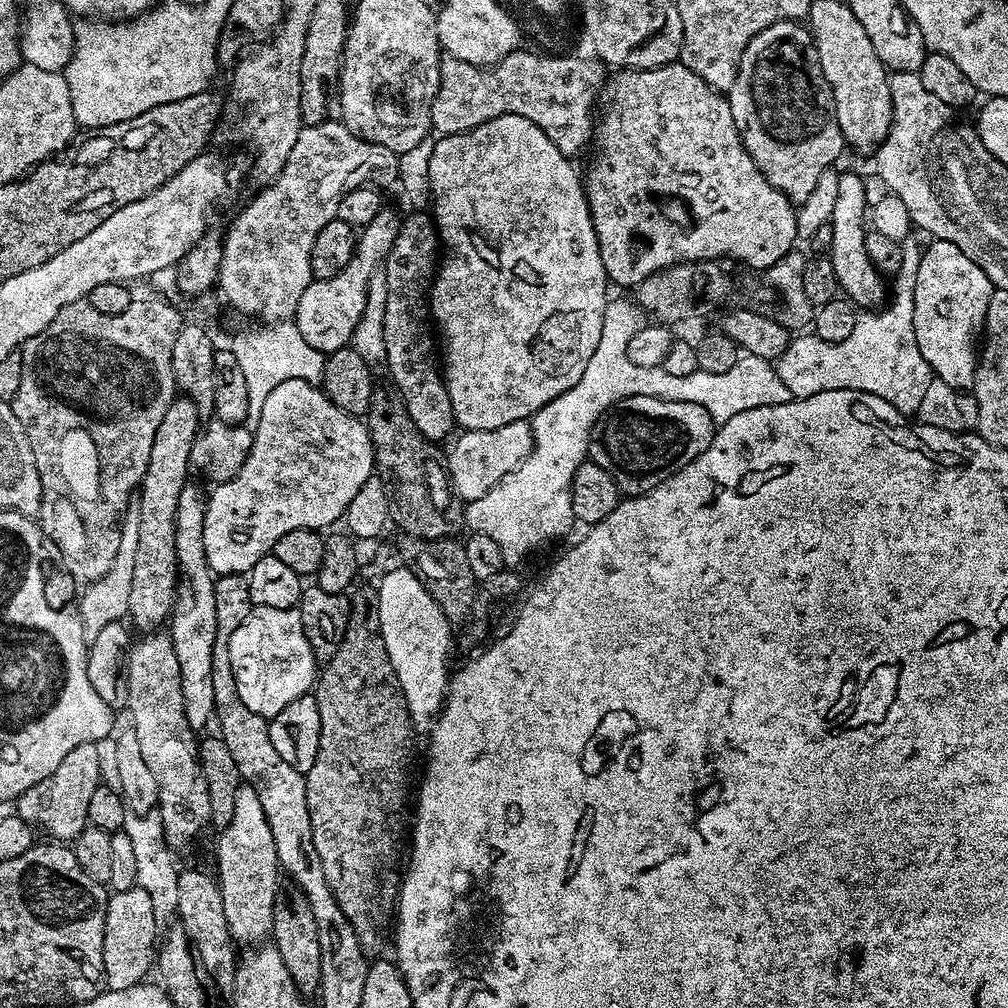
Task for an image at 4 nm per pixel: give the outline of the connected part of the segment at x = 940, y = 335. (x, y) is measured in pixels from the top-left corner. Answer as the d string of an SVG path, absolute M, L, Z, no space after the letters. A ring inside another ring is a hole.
M933 239L929 248L923 249L918 274L914 282L914 338L922 358L932 367L932 375L942 379L955 390L968 390L976 382L976 365L978 363L978 333L983 329L984 319L990 306L994 286L990 278L954 242Z

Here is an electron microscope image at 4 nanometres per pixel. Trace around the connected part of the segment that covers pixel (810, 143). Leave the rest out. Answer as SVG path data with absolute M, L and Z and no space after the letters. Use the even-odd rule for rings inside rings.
M783 20L754 34L740 59L734 86L726 95L730 114L734 114L734 126L744 149L750 158L754 158L754 166L758 166L770 186L786 194L793 204L799 206L806 202L820 175L833 167L837 163L835 160L846 152L844 135L838 126L834 94L830 90L830 82L826 82L826 74L822 74L822 62L811 31L803 23Z

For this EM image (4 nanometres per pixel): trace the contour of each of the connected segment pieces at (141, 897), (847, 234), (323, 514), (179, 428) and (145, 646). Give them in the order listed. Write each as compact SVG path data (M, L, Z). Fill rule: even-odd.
M133 887L121 892L112 892L106 906L106 930L102 942L104 983L107 991L130 990L130 986L141 983L148 971L153 971L154 957L158 952L158 921L153 903L146 890Z
M846 170L840 172L838 199L834 205L834 214L830 225L832 230L830 258L834 262L834 274L838 274L841 293L861 309L872 310L885 303L884 281L886 280L866 252L864 236L868 204L866 193L863 190L863 182L864 176L861 173L846 172Z
M287 380L274 386L274 390L266 394L262 421L264 423L252 434L250 463L233 480L215 485L204 505L206 522L202 542L206 546L208 567L217 577L246 574L254 562L269 555L274 542L278 542L282 534L290 534L290 530L330 527L339 516L341 519L347 513L350 502L354 502L354 494L374 476L376 455L367 423L334 406L323 387L305 380ZM270 420L284 420L284 428L271 428Z
M177 395L154 434L154 446L150 446L150 462L138 485L138 550L134 557L134 578L130 578L127 619L133 629L141 628L144 634L159 629L163 625L160 623L163 620L165 623L171 617L178 595L178 565L174 546L178 494L186 483L187 476L184 475L190 472L190 450L202 427L200 412L201 409L190 397Z
M156 630L138 639L127 654L129 698L127 714L132 715L130 731L138 738L142 758L158 782L158 815L164 840L173 850L192 844L200 831L212 823L210 794L198 759L198 736L186 722L182 674L178 654L174 654L171 635Z

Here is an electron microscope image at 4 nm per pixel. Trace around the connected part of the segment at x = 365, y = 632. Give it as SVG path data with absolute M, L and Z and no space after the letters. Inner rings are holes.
M375 587L360 588L351 593L350 599L350 622L346 622L346 634L338 646L338 654L323 665L314 685L320 737L318 758L314 758L314 766L310 766L305 775L306 801L314 849L322 860L325 880L354 928L361 950L376 958L383 953L380 951L384 943L387 940L389 943L389 929L396 919L396 901L400 899L402 861L406 856L406 833L410 828L408 779L412 776L414 725L402 686L390 666L390 654L386 654L378 614L379 591Z

